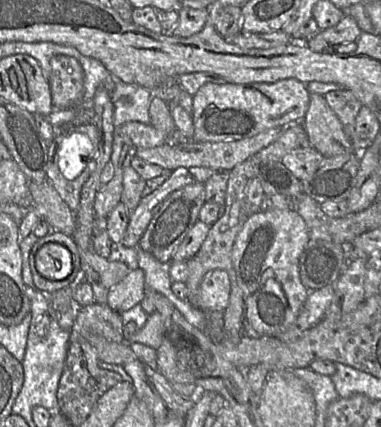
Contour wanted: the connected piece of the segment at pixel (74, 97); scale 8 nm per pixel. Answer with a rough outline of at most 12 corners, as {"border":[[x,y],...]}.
{"border":[[71,56],[52,57],[50,88],[55,109],[75,108],[84,72]]}

